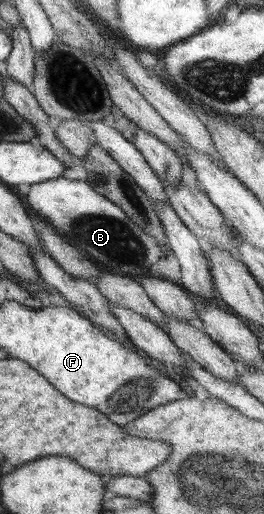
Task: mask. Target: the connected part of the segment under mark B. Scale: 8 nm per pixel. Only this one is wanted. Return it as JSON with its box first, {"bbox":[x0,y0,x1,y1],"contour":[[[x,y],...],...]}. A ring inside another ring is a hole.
{"bbox":[26,177,169,278],"contour":[[[66,177],[54,178],[48,182],[32,184],[26,194],[32,210],[50,222],[68,244],[112,274],[137,278],[149,266],[165,259],[169,252],[167,244],[162,246],[133,222],[122,207],[100,194],[88,181],[71,180]]]}

